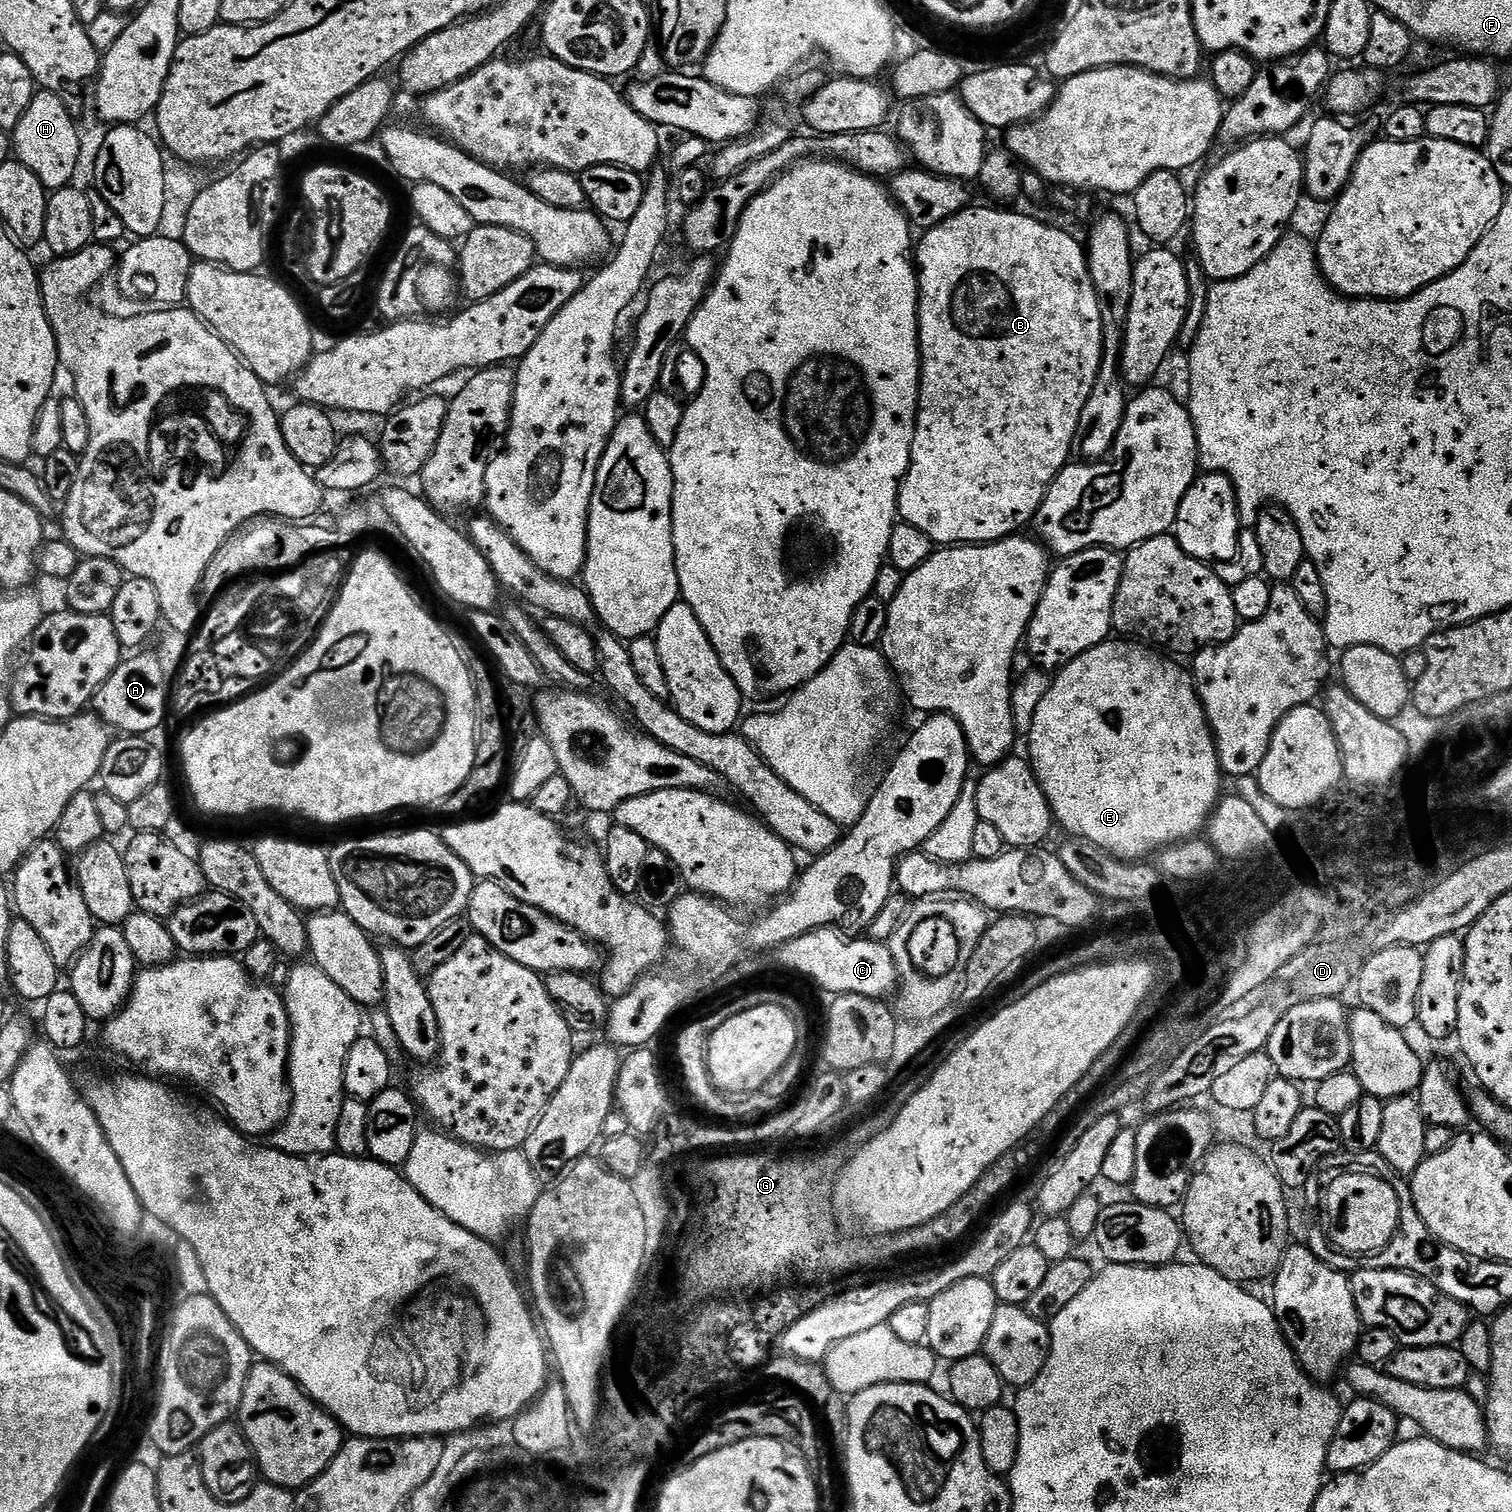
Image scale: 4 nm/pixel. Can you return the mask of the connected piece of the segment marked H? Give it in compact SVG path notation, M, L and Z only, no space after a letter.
M40 90L30 102L30 110L22 114L22 122L18 122L12 132L15 159L34 170L34 174L38 174L40 181L49 190L69 187L74 178L82 137L72 116L73 113L64 104L61 96Z

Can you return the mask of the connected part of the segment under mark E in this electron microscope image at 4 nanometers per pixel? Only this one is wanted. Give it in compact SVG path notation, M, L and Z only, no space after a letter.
M1109 638L1105 640L1104 643L1094 646L1090 650L1086 650L1081 656L1076 656L1069 664L1064 665L1063 668L1055 673L1054 679L1049 683L1048 689L1046 690L1046 698L1042 698L1042 702L1038 702L1038 711L1034 713L1034 722L1030 726L1030 730L1026 733L1026 740L1028 740L1028 752L1026 751L1026 756L1031 763L1033 774L1038 778L1038 786L1042 786L1042 794L1046 794L1055 823L1059 825L1059 827L1061 824L1061 826L1068 831L1067 835L1069 837L1077 840L1089 840L1094 846L1098 846L1104 852L1109 852L1112 856L1116 857L1116 859L1127 860L1129 862L1143 861L1145 858L1151 857L1153 854L1159 852L1166 844L1175 844L1178 840L1187 840L1195 837L1197 833L1199 833L1196 831L1198 831L1199 828L1201 831L1201 829L1205 827L1211 812L1216 808L1222 796L1222 791L1220 792L1222 773L1220 771L1220 763L1218 762L1218 754L1216 753L1216 740L1212 737L1212 727L1208 725L1204 707L1196 693L1196 685L1192 682L1189 669L1185 667L1185 665L1183 668L1182 665L1175 664L1172 660L1167 660L1167 658L1172 659L1167 655L1164 655L1164 657L1159 656L1159 654L1164 655L1157 651L1155 647L1145 646L1143 643L1133 642L1128 638Z

